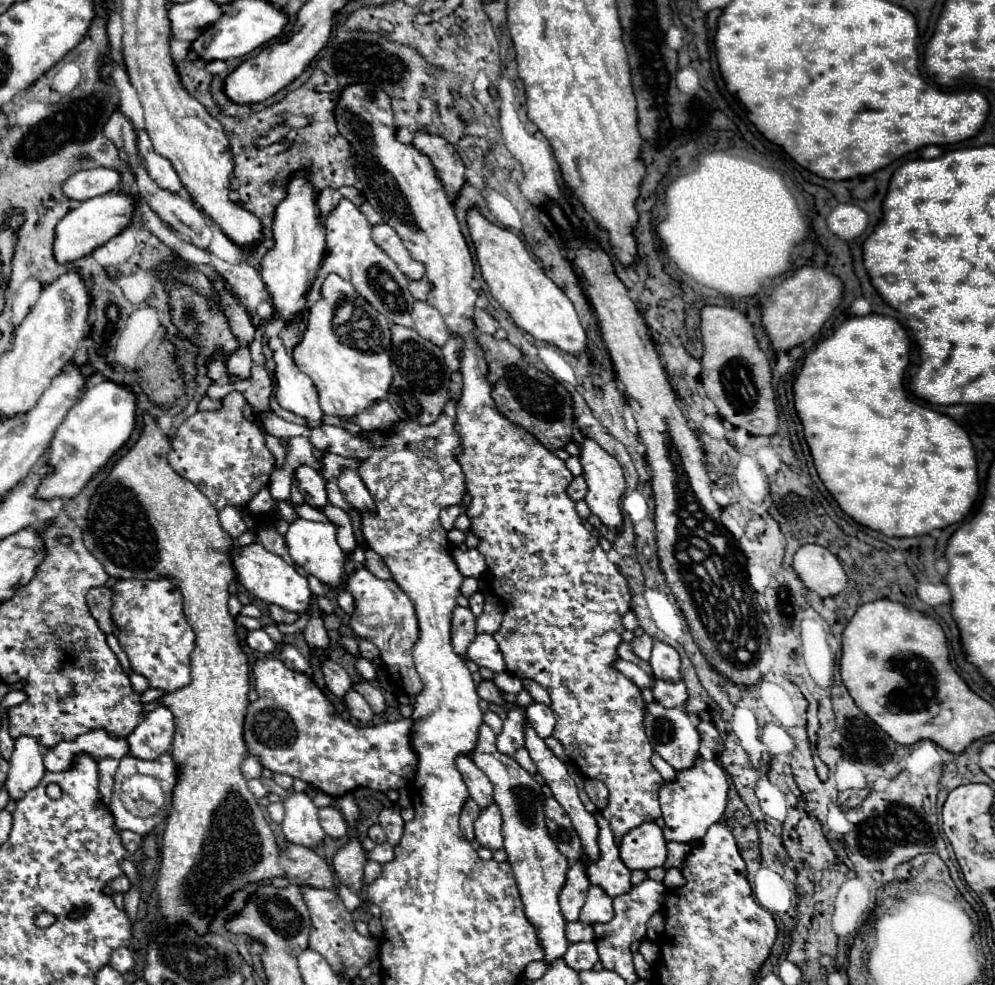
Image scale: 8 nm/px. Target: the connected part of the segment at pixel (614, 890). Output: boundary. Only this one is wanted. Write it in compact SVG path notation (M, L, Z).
M595 811L593 817L597 819L599 827L599 859L591 863L591 885L601 887L609 897L623 895L631 889L631 871L621 863L609 821L601 811Z

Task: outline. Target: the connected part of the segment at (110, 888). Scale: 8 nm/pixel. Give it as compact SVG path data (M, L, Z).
M123 875L121 877L115 877L113 881L109 881L105 887L103 887L103 893L105 895L115 895L115 893L125 893L129 889L129 879L125 879Z

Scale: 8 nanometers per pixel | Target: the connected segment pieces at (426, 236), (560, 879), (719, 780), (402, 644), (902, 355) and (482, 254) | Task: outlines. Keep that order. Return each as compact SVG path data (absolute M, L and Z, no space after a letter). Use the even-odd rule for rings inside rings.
M367 81L345 85L333 109L339 133L351 143L353 167L357 181L363 185L365 199L379 209L385 223L389 223L413 259L425 263L425 275L433 283L427 303L437 307L447 327L465 339L463 353L483 353L475 345L473 305L477 291L471 289L473 261L469 247L461 235L449 195L431 163L431 159L413 145L397 139L397 125L391 111L389 95Z
M485 723L479 727L479 737L469 757L493 783L495 803L499 805L503 815L503 841L505 841L503 849L509 855L509 863L513 867L513 873L521 891L521 901L525 905L525 915L539 931L539 939L545 949L545 961L553 963L569 947L565 939L567 921L561 915L559 901L557 901L557 895L565 885L565 873L569 865L545 831L545 815L543 815L545 797L543 797L541 785L525 769L521 769L521 765L513 757L501 755L497 751L495 733Z
M697 757L689 769L677 771L675 779L669 783L665 781L659 791L659 801L661 801L663 821L665 821L663 827L665 841L667 843L699 841L705 835L705 831L723 817L727 805L727 791L729 791L729 781L723 767L717 761Z
M363 567L355 569L353 573L347 575L345 591L351 593L353 601L355 601L355 611L349 617L351 631L359 639L367 639L379 649L381 659L383 659L389 675L393 677L393 681L399 683L399 687L403 687L409 697L415 697L421 691L421 679L415 671L413 655L411 655L411 647L417 641L417 617L415 617L413 603L397 587L395 581L391 581L391 579L383 581Z
M871 313L871 315L865 315L865 317L847 319L831 337L821 341L805 357L805 361L801 365L801 371L799 371L799 375L793 383L795 411L801 419L803 435L805 435L805 441L809 445L809 451L811 451L811 457L813 457L819 479L823 481L823 485L827 487L827 491L831 493L831 497L837 501L837 505L841 507L841 511L845 515L849 515L859 525L865 525L873 531L883 533L885 537L917 537L917 535L927 535L933 529L943 529L947 525L959 523L963 517L969 515L969 511L971 511L971 507L977 499L977 493L979 493L977 461L975 461L975 451L973 451L973 445L969 443L969 437L947 415L941 415L937 411L921 407L919 403L915 403L907 397L907 393L903 389L903 373L905 373L907 363L909 363L909 337L907 337L905 329L899 325L899 321L895 321L891 317Z
M473 205L467 211L467 227L475 245L477 261L483 273L483 279L489 287L493 299L511 315L515 325L539 341L547 341L569 353L585 353L587 351L587 335L579 323L579 317L573 309L573 303L567 295L543 273L543 269L533 261L523 241L505 227L499 227L487 221L479 207Z

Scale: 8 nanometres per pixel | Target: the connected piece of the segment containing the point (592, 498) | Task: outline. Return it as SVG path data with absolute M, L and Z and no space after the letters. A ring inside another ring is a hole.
M583 437L583 445L579 445L579 461L583 465L583 479L587 481L587 487L589 487L585 501L591 509L591 513L597 515L609 529L619 531L621 523L623 523L619 501L621 501L621 495L625 493L625 479L623 479L619 461L591 437Z

